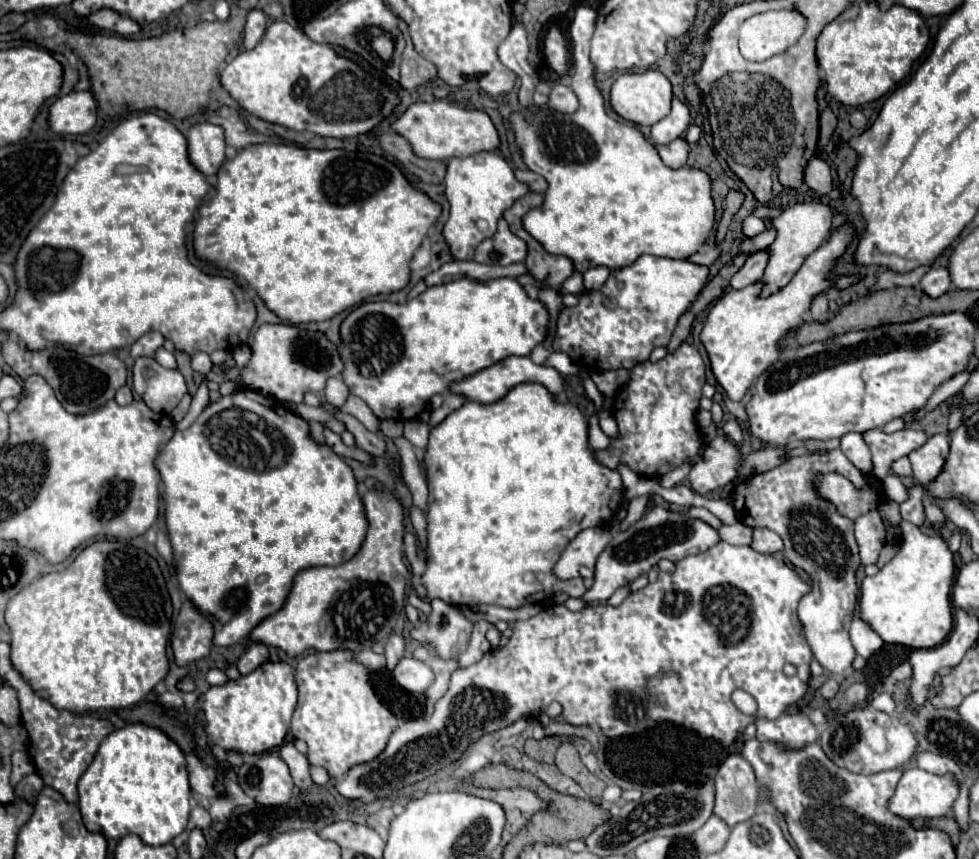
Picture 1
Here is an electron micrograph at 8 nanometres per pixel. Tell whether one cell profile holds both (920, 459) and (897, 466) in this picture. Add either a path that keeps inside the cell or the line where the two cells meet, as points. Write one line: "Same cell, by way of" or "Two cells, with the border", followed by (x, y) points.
Two cells, with the border (908, 456), (912, 466), (911, 480)

